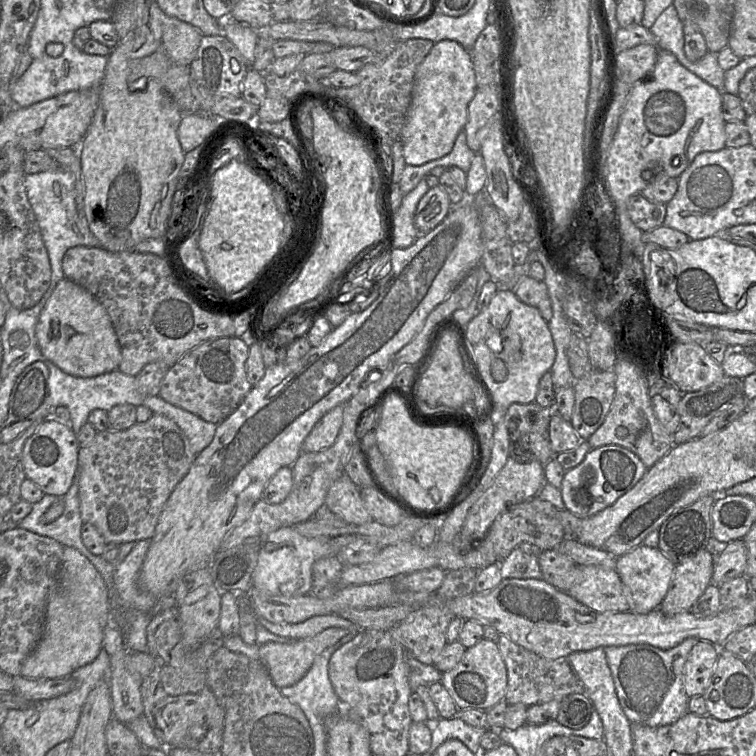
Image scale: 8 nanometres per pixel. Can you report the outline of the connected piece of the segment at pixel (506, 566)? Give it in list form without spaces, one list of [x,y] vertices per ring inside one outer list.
[[[519,547],[514,548],[510,554],[500,562],[502,579],[541,579],[542,573],[538,563],[539,554],[540,552],[527,555],[522,552]]]

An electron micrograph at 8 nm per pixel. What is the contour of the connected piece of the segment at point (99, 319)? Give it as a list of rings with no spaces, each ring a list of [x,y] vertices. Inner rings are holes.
[[[63,278],[40,313],[36,338],[42,354],[72,376],[81,378],[117,370],[122,359],[117,335],[104,306],[86,289]]]

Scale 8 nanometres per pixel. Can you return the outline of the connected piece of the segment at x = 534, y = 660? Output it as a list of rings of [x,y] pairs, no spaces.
[[[500,635],[498,648],[507,670],[505,701],[508,705],[523,704],[530,707],[563,698],[576,691],[581,685],[567,659],[549,660],[538,656]]]

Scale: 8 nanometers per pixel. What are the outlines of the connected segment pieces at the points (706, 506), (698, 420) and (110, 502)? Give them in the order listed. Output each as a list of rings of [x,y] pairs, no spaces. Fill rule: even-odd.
[[[705,495],[693,504],[674,511],[659,528],[658,548],[675,565],[706,548],[712,537],[711,512],[714,503],[712,495]]]
[[[724,376],[707,387],[683,394],[679,402],[679,426],[672,435],[673,445],[698,437],[712,418],[743,395],[743,379],[735,376]]]
[[[153,414],[152,417],[146,422],[136,422],[132,427],[126,430],[113,431],[108,429],[104,432],[97,432],[95,438],[87,446],[80,447],[78,452],[77,468],[79,469],[80,473],[79,500],[80,513],[83,523],[90,523],[94,525],[103,536],[106,544],[112,542],[117,544],[123,544],[126,542],[151,540],[165,503],[167,502],[176,485],[184,478],[184,476],[189,471],[195,457],[196,455],[192,452],[189,441],[184,432],[175,422],[160,414]]]

